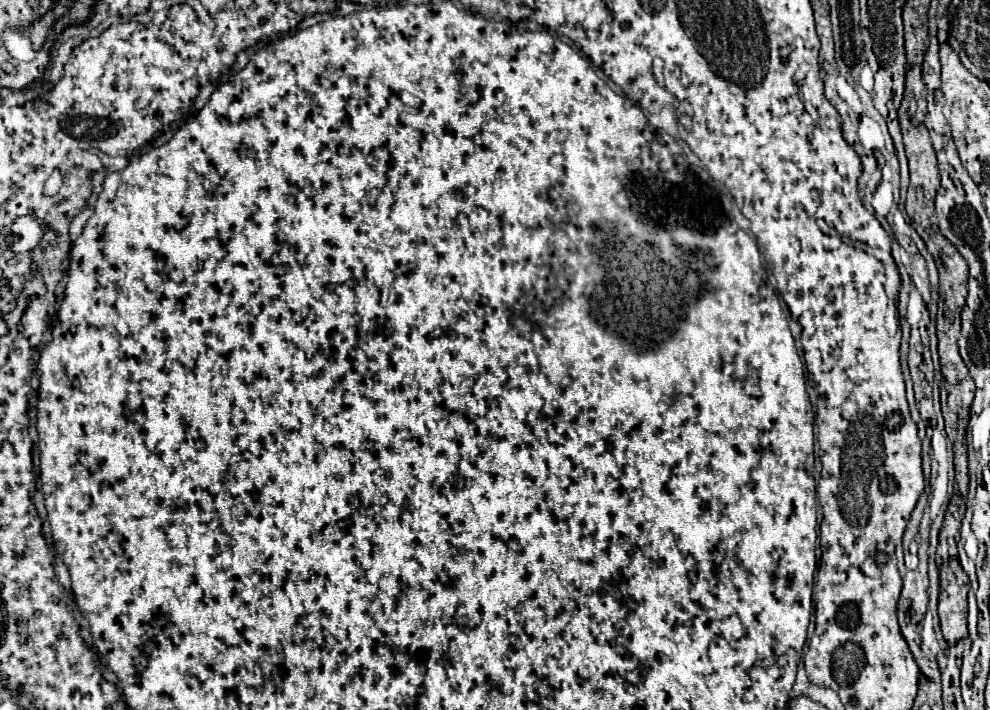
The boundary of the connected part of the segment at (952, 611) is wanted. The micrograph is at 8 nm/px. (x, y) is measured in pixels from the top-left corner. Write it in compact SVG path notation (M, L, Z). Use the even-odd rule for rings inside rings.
M939 568L941 594L939 594L939 620L941 632L949 646L967 638L967 590L969 578L963 568Z

